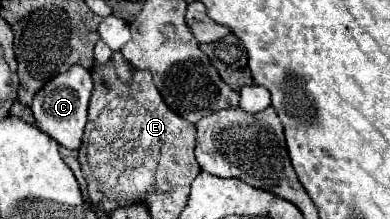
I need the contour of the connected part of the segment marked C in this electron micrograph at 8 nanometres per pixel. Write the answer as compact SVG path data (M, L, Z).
M71 66L67 72L57 74L47 82L47 86L43 86L43 90L39 90L39 94L35 94L31 102L35 124L53 140L57 140L61 146L69 150L77 150L81 144L83 128L87 124L87 106L89 106L91 90L93 90L91 70L83 66Z

